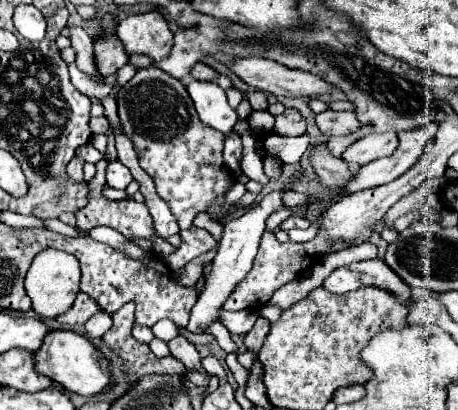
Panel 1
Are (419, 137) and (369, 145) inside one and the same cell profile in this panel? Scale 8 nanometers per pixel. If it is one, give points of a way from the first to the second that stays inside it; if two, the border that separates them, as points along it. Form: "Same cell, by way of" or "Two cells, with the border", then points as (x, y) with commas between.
Two cells, with the border (354, 170), (374, 160), (392, 156), (399, 146), (397, 133)

